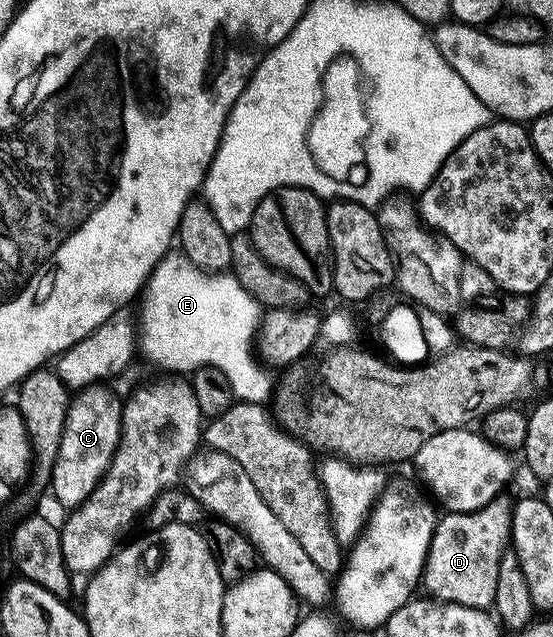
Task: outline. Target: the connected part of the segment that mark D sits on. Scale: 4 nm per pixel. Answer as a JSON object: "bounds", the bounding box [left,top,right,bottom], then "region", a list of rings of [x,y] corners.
{"bounds":[424,496,514,608],"region":[[[497,496],[479,510],[466,513],[443,513],[426,554],[424,586],[435,599],[479,608],[493,607],[496,576],[502,554],[512,538],[514,512],[511,499]]]}

